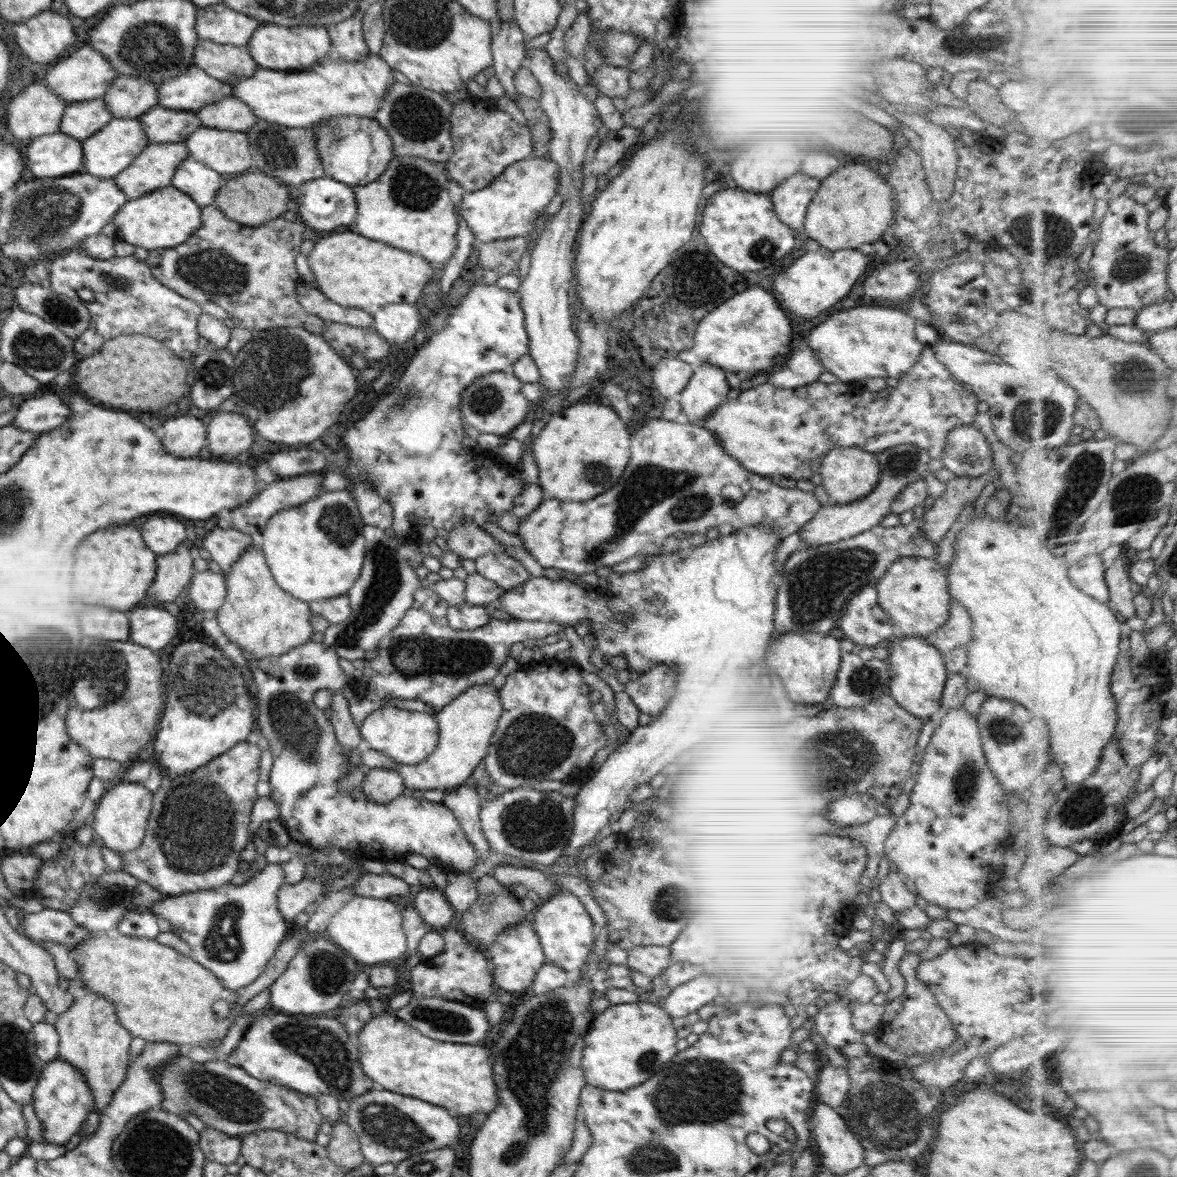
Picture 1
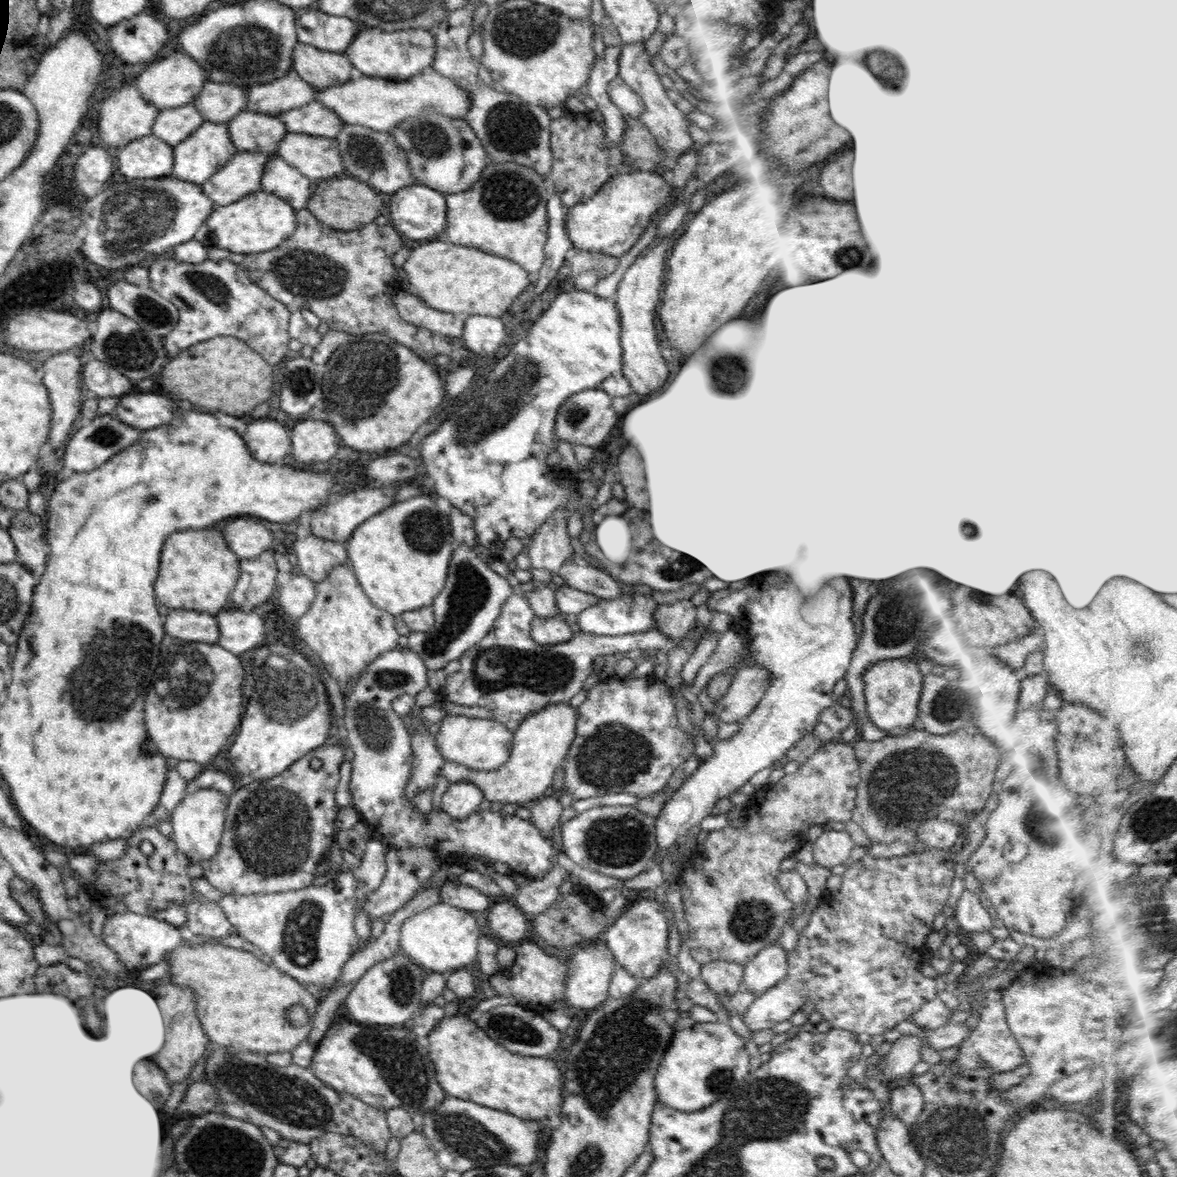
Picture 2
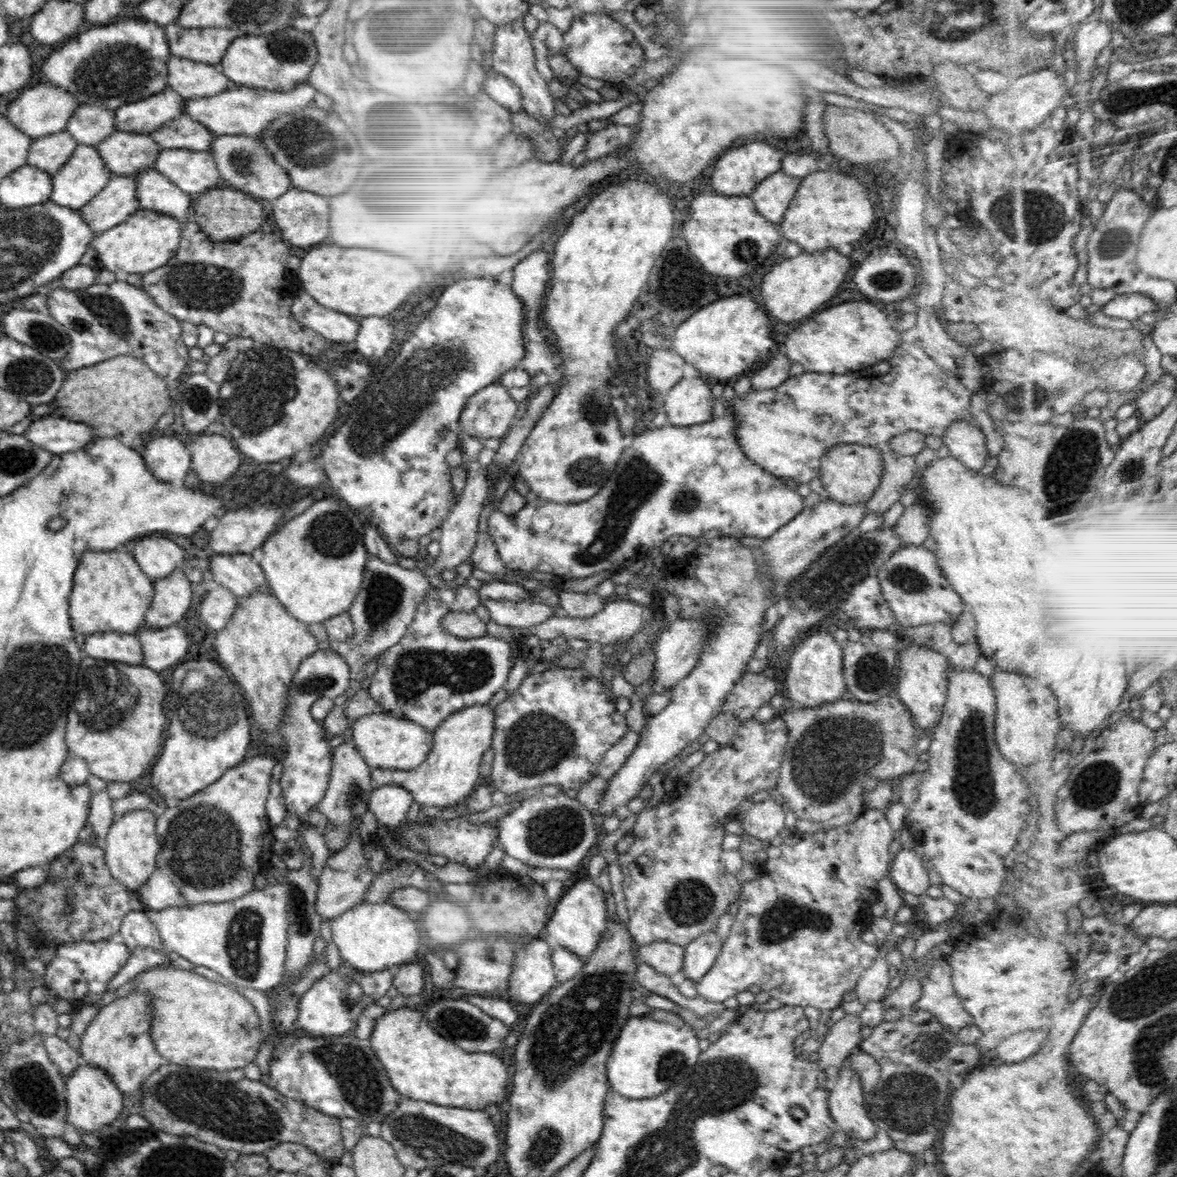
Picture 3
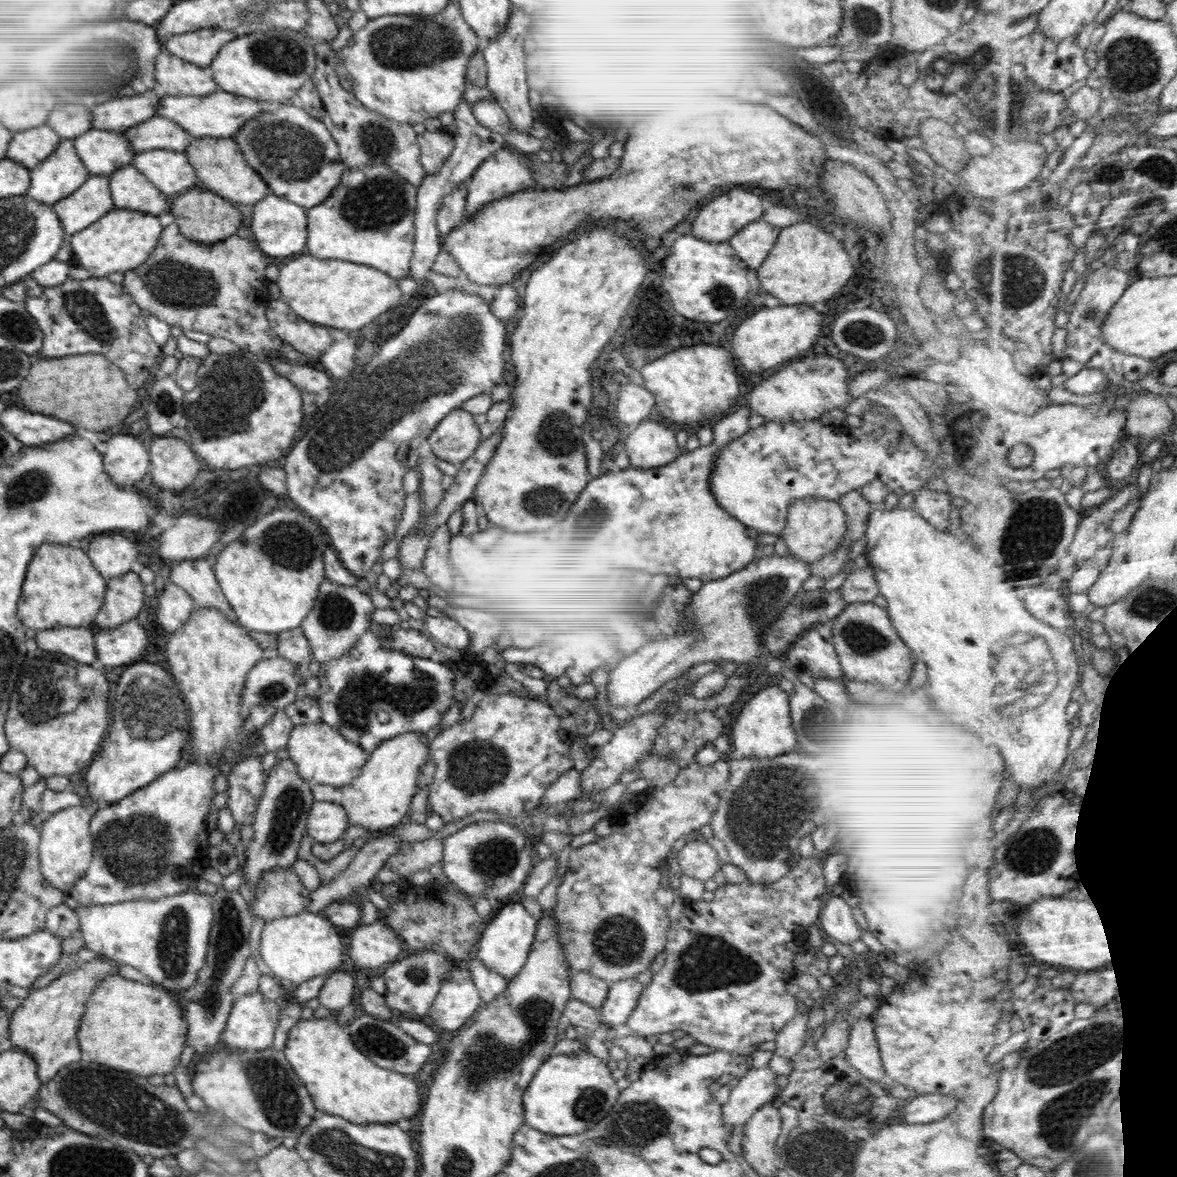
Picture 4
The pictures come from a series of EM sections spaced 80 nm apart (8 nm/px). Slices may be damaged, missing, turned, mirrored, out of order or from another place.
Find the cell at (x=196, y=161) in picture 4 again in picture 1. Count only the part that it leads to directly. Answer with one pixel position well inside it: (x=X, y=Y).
(x=289, y=154)

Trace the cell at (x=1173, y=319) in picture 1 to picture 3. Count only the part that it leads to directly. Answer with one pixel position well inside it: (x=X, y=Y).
(x=1133, y=306)

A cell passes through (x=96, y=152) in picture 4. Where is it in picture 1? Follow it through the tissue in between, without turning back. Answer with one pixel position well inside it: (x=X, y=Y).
(x=160, y=125)

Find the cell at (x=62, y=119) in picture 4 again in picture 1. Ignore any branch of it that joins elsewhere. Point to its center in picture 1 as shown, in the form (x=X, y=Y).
(x=129, y=97)

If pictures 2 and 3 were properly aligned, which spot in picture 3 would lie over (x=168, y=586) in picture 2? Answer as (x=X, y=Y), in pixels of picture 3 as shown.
(x=83, y=609)

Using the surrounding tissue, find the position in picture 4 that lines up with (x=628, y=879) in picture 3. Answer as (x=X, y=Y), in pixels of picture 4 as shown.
(x=557, y=911)

